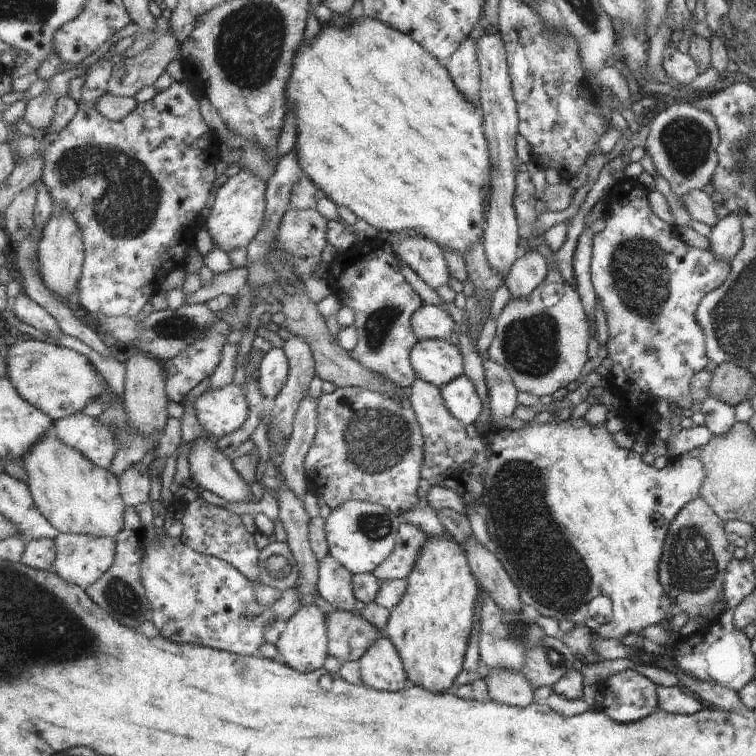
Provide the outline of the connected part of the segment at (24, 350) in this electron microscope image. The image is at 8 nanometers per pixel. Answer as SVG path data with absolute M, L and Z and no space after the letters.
M30 339L11 345L7 368L15 390L54 421L81 413L87 404L101 398L105 388L111 390L87 356L57 343Z

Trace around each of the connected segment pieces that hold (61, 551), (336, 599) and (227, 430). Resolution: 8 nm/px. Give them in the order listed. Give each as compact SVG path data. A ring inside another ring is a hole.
M59 533L54 540L57 550L57 560L53 564L52 571L63 578L67 584L81 586L86 589L95 584L109 572L109 568L115 564L117 554L117 542L109 536L93 536L91 534Z
M327 555L319 564L320 596L337 610L353 612L356 595L353 592L353 576L337 558Z
M229 384L225 388L208 388L202 395L196 398L193 403L198 422L204 430L211 432L218 439L229 436L245 426L249 418L249 402L245 398L245 388L243 385Z

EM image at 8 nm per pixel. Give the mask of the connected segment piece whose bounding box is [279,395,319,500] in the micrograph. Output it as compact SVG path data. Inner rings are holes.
M307 398L301 402L297 418L295 418L295 428L293 436L289 439L287 448L282 452L280 471L285 476L287 486L297 494L299 500L307 494L308 476L305 472L305 459L311 448L313 448L315 437L318 431L319 414L317 414L319 404L318 399Z

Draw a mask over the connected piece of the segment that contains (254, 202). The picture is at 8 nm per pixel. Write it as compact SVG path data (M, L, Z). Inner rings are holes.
M240 169L236 175L222 181L205 222L207 231L216 248L229 252L236 248L248 248L252 244L265 222L267 188L268 183L263 182L261 178L257 178L253 172L243 169Z

